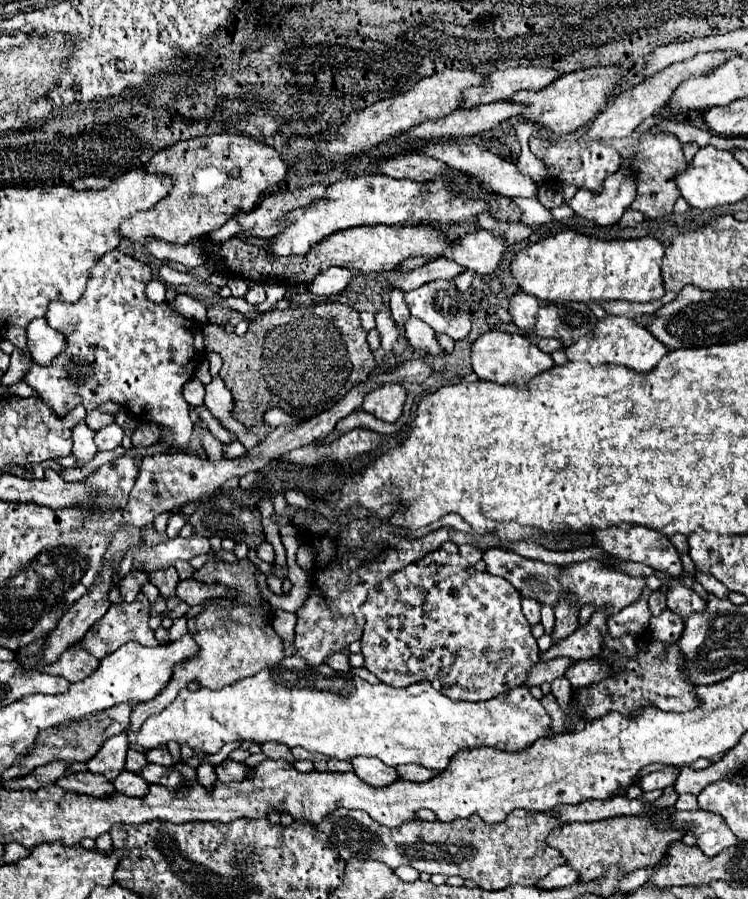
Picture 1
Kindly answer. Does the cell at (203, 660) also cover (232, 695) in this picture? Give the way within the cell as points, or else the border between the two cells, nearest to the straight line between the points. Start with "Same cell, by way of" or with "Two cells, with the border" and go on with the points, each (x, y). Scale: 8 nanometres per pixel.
Two cells, with the border (200, 687), (208, 688), (209, 690), (220, 690), (235, 684), (235, 682), (243, 678), (254, 676), (265, 668), (275, 667), (286, 657)

